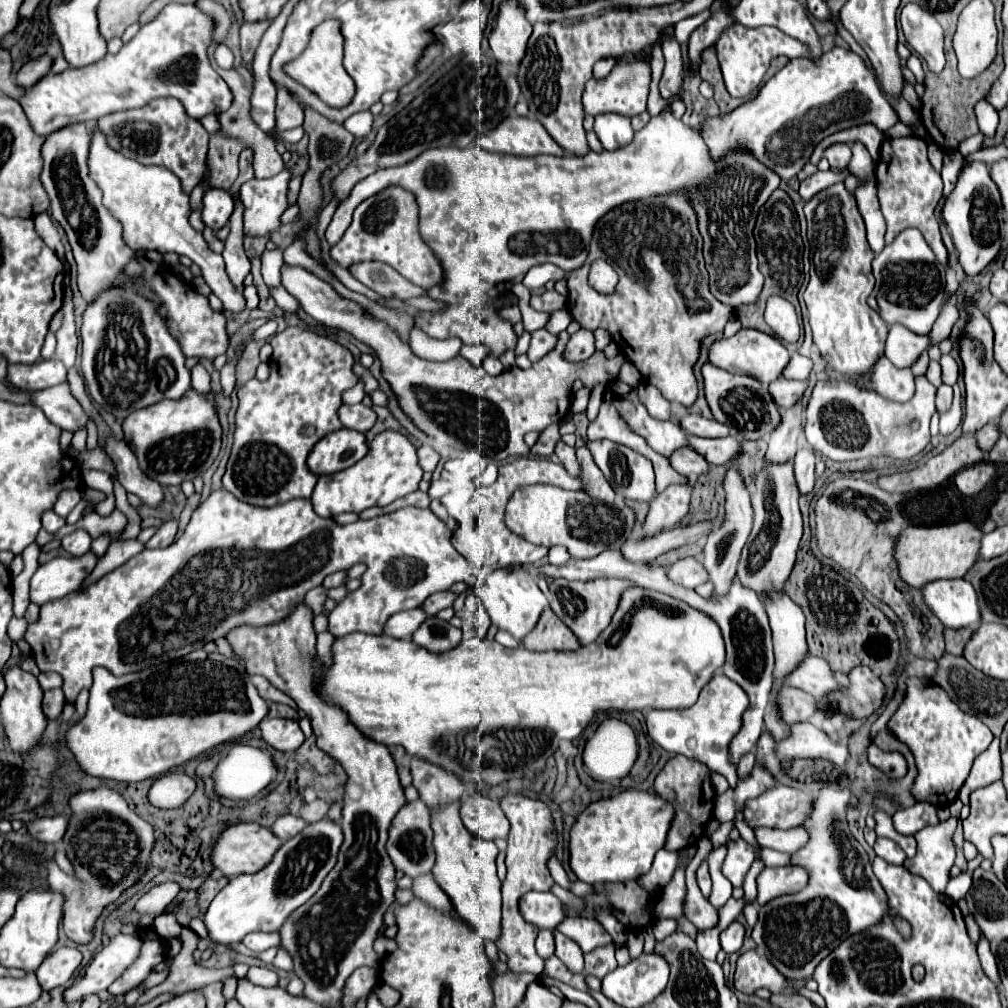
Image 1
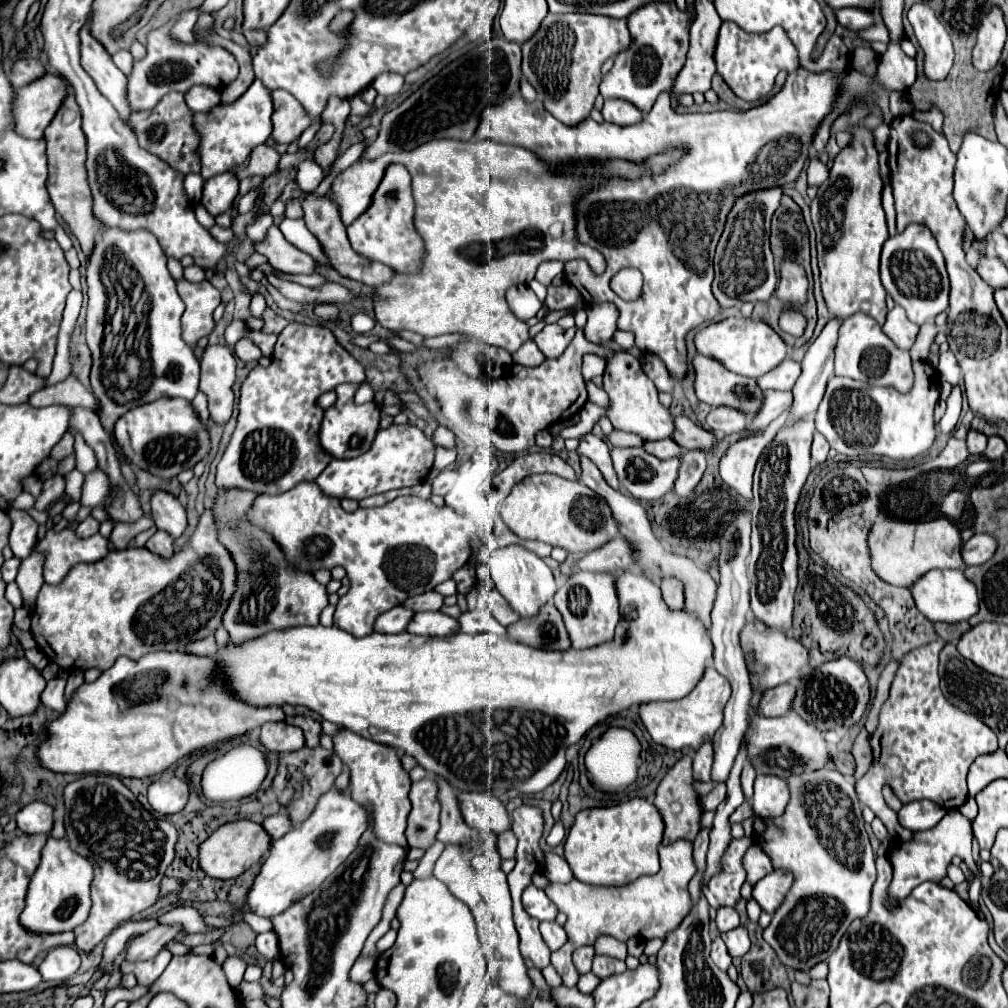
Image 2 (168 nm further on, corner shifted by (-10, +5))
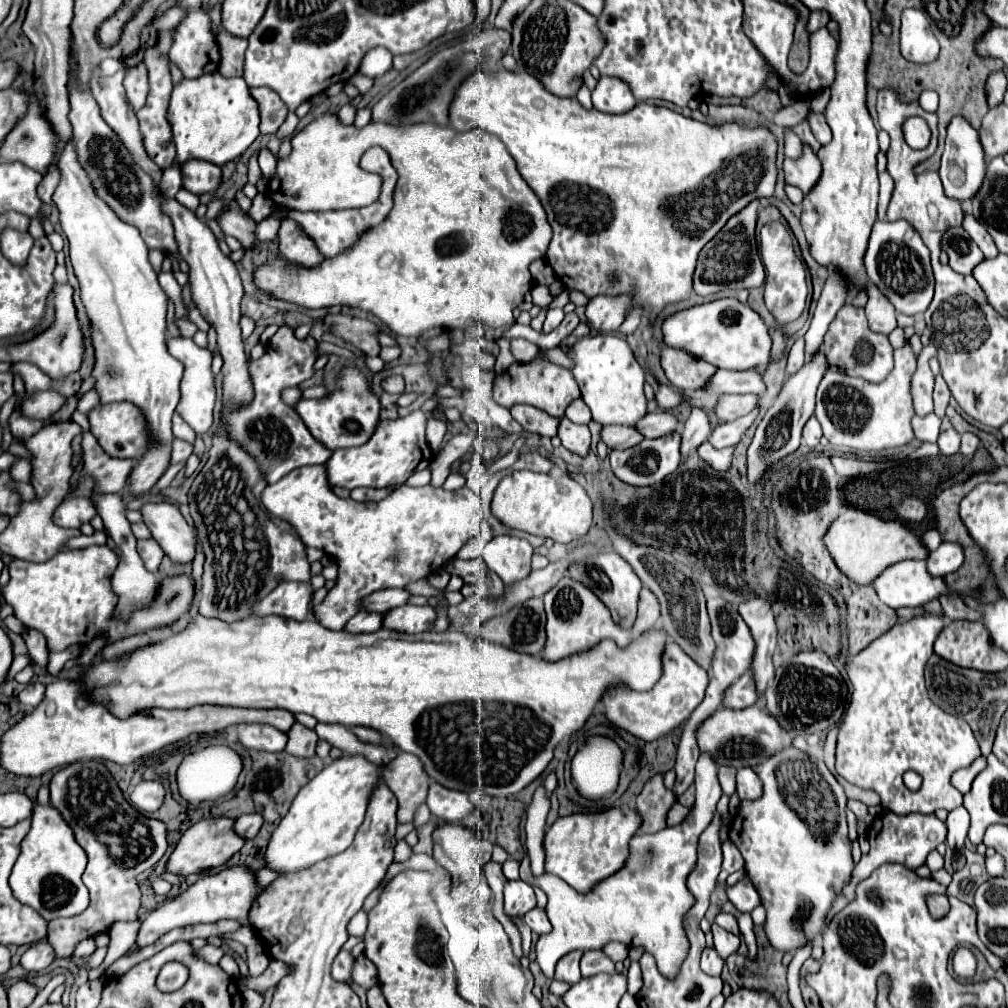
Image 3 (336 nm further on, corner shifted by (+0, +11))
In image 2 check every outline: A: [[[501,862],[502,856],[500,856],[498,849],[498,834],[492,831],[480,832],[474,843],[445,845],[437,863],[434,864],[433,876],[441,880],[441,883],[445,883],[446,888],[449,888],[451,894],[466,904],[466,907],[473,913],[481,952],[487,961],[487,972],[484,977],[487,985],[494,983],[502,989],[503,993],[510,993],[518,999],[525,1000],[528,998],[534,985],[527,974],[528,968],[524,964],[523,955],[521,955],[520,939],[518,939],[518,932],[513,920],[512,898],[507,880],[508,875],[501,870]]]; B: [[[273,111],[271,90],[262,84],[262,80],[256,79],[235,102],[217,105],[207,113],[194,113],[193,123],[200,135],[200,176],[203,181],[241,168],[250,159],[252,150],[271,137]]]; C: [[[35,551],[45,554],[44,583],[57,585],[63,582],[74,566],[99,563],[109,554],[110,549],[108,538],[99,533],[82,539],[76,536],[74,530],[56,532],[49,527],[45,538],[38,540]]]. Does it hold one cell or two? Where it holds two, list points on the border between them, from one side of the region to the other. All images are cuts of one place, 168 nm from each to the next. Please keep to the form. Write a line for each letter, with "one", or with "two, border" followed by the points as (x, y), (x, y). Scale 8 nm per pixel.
A: one
B: one
C: one

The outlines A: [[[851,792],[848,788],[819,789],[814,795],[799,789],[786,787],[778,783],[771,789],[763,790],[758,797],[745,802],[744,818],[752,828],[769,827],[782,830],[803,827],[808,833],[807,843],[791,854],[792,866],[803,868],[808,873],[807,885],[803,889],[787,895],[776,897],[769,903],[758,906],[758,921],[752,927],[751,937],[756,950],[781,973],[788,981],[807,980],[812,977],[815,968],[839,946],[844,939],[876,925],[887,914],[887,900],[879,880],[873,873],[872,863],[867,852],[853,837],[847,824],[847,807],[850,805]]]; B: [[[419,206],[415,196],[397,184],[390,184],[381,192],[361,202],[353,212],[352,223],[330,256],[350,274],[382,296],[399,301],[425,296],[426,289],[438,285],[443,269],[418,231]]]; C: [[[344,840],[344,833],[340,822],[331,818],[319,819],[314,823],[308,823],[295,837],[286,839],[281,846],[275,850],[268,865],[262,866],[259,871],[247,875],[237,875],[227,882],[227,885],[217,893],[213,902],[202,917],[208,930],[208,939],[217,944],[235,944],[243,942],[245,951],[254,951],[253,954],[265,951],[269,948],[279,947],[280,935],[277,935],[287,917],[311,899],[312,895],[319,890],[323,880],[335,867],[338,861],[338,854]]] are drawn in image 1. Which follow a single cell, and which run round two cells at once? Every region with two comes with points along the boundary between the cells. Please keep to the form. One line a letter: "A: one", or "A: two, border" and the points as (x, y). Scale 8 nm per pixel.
A: two, border (813, 795), (809, 810), (801, 821), (801, 825)
B: two, border (347, 268), (354, 262), (365, 260), (381, 261), (389, 264), (410, 282), (425, 290)
C: two, border (271, 932), (251, 931), (242, 941)

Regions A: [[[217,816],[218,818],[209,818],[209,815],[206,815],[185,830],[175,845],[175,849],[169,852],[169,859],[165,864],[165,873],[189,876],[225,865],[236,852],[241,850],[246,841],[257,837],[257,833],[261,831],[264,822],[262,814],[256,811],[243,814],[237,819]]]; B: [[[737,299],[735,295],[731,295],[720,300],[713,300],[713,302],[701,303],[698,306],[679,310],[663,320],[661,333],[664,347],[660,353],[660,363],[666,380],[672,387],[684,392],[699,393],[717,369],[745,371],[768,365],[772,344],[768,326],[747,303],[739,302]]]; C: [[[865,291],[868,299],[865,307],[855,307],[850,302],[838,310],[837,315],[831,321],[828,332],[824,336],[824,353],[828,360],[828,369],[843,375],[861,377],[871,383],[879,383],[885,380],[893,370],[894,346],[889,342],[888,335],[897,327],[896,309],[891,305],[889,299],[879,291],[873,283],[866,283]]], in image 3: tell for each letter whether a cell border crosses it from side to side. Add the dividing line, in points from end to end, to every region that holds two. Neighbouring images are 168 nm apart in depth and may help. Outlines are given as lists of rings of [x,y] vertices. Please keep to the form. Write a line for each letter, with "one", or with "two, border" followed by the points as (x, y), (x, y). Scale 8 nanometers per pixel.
A: two, border (234, 819), (232, 828), (246, 840)
B: two, border (664, 345), (683, 349), (718, 368)
C: two, border (864, 307), (863, 310), (868, 326), (873, 331), (887, 335)

